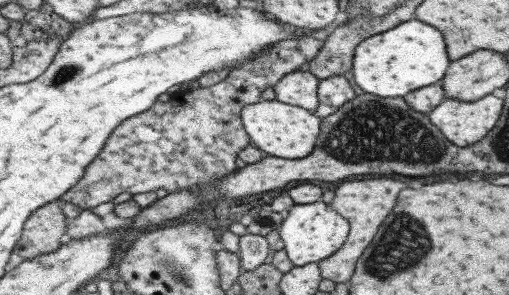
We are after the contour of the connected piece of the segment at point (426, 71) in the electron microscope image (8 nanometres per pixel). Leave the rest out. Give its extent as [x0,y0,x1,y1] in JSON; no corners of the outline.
[351,18,449,97]

